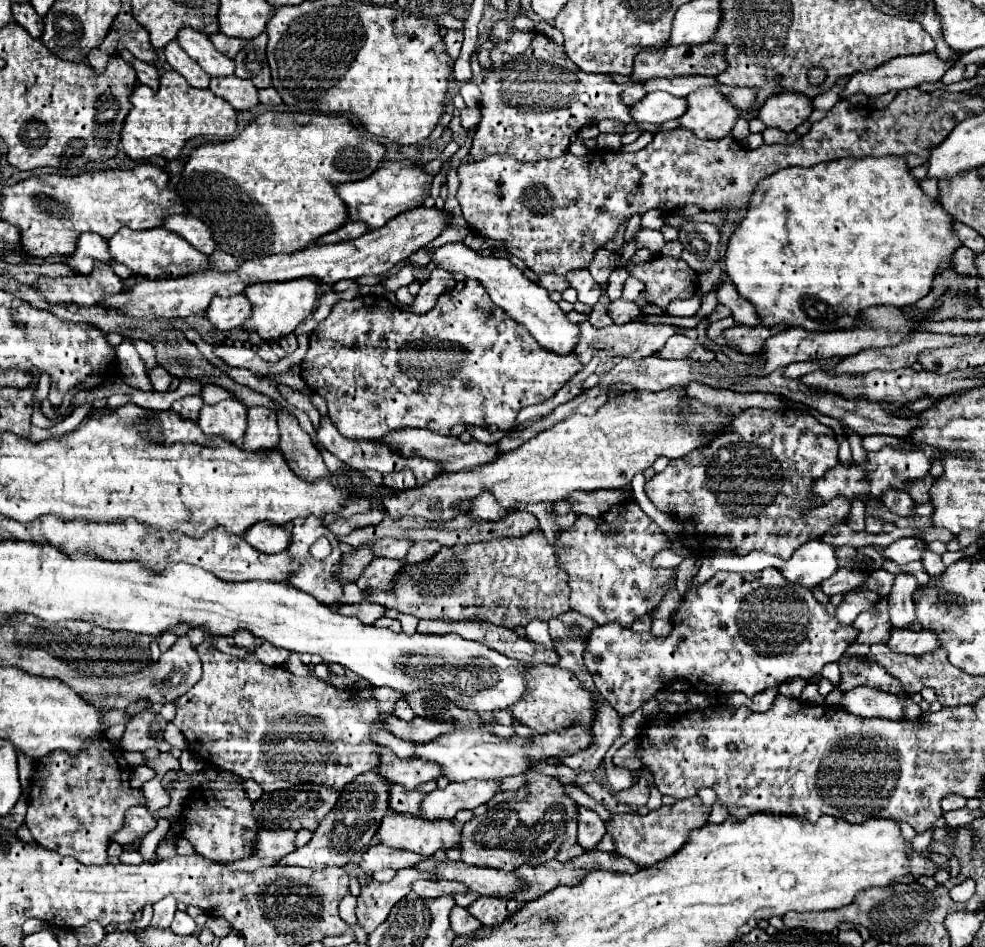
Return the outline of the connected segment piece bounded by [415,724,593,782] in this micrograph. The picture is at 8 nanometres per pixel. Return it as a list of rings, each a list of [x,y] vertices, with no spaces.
[[[577,724],[569,726],[561,732],[537,734],[533,738],[499,738],[489,734],[485,728],[477,730],[455,730],[451,734],[443,734],[433,742],[415,744],[415,758],[427,758],[439,762],[443,766],[445,778],[451,782],[465,782],[471,778],[477,780],[503,780],[505,776],[517,776],[529,770],[537,762],[549,762],[551,758],[561,762],[563,754],[575,754],[579,750],[589,748],[593,742],[591,730],[581,730]]]

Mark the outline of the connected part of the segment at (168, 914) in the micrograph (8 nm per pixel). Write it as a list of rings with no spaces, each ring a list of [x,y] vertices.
[[[167,896],[159,902],[153,904],[153,918],[151,918],[151,926],[155,928],[169,928],[173,922],[173,916],[177,912],[177,900]]]

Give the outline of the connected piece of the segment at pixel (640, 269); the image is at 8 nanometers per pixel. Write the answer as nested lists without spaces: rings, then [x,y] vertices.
[[[659,256],[645,264],[627,266],[627,270],[647,286],[647,300],[661,308],[673,300],[691,298],[697,290],[697,274],[681,258]]]

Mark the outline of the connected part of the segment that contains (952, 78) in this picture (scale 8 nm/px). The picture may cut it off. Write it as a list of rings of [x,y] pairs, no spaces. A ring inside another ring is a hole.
[[[957,64],[955,68],[947,70],[947,74],[941,78],[941,84],[953,84],[953,82],[961,82],[963,80],[963,70],[965,70],[965,64]]]

